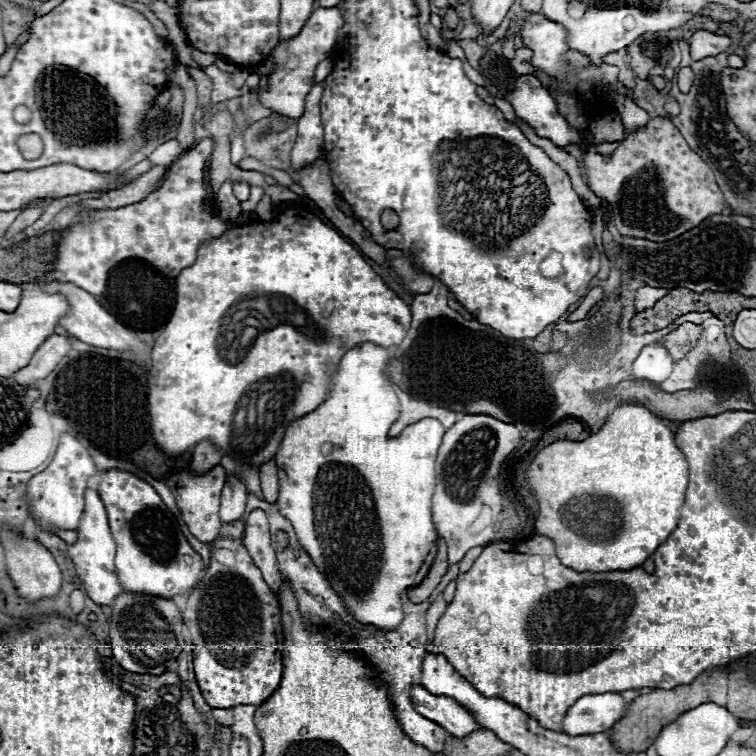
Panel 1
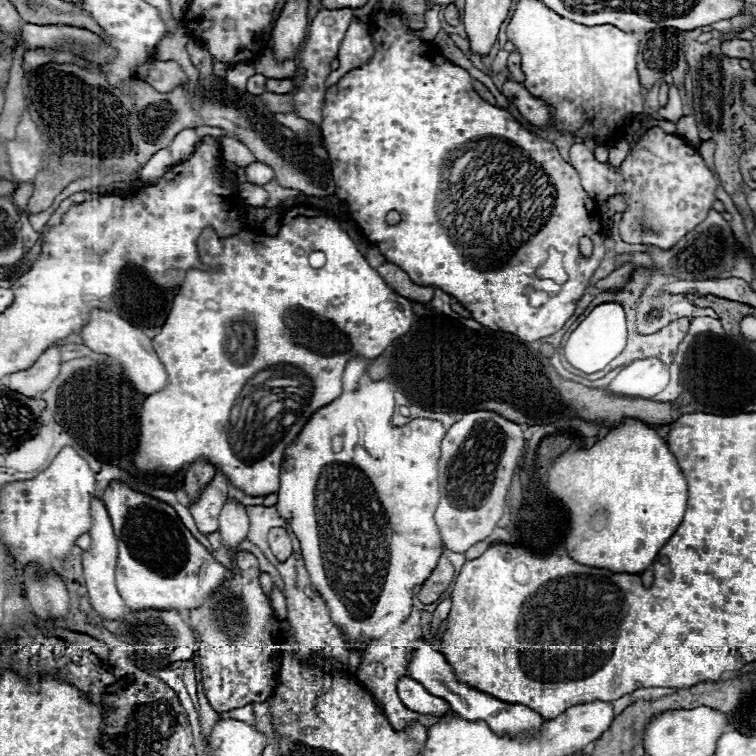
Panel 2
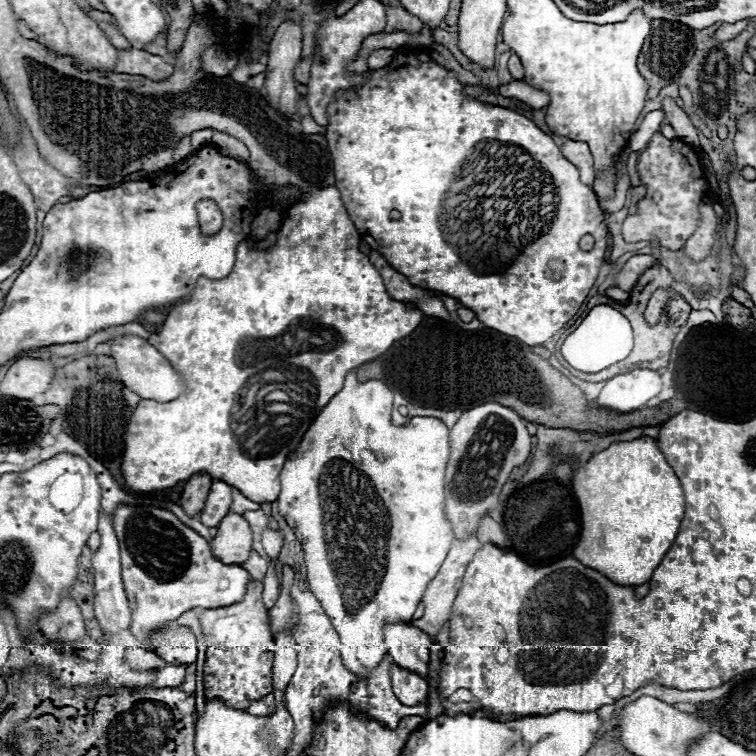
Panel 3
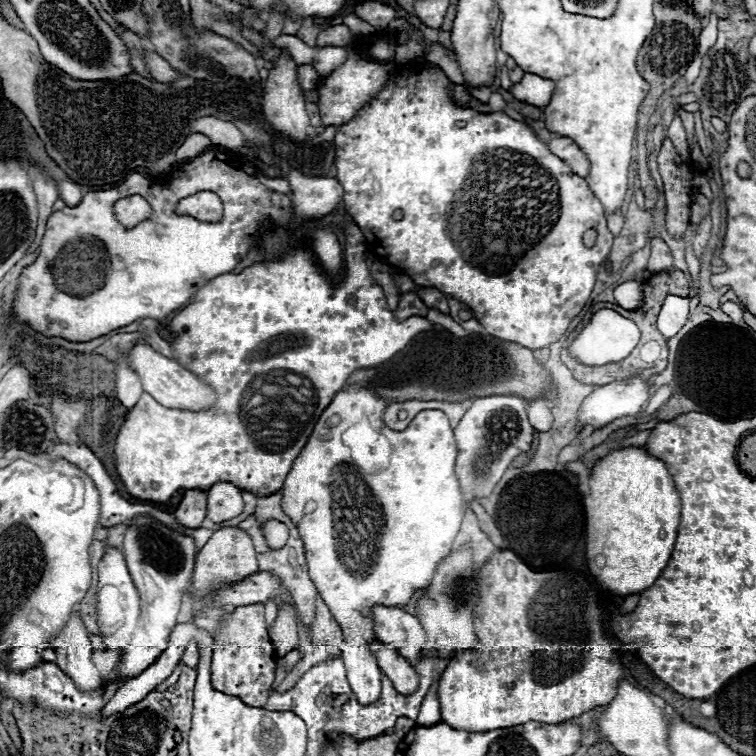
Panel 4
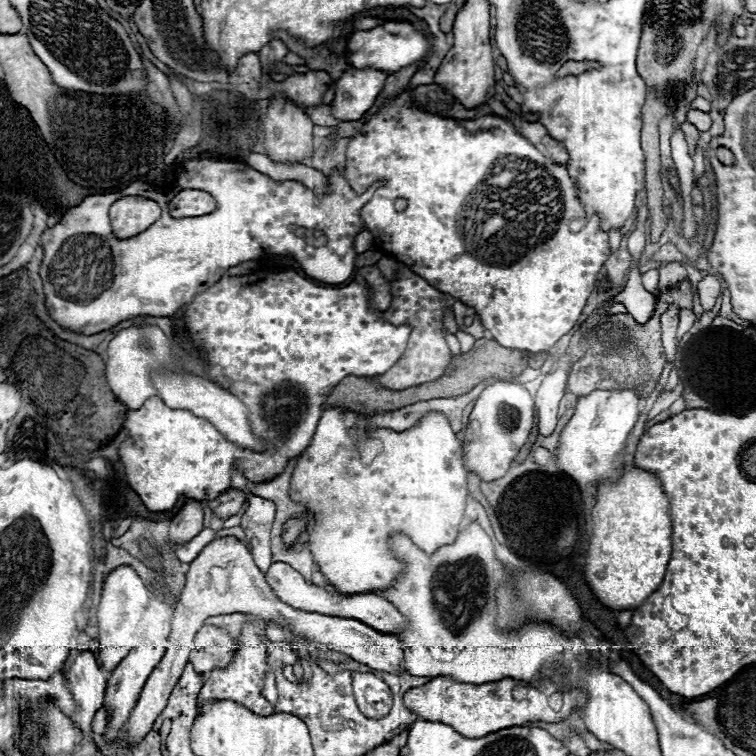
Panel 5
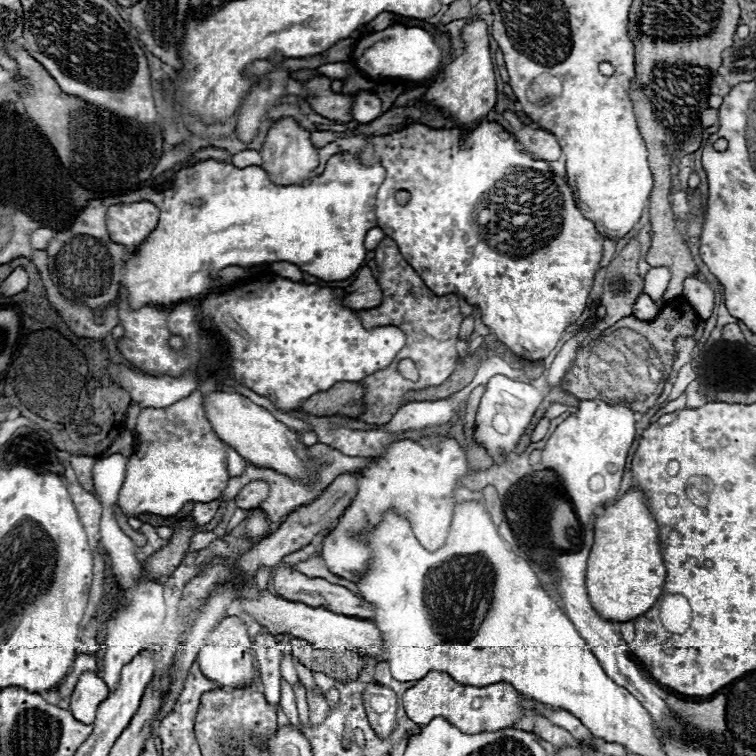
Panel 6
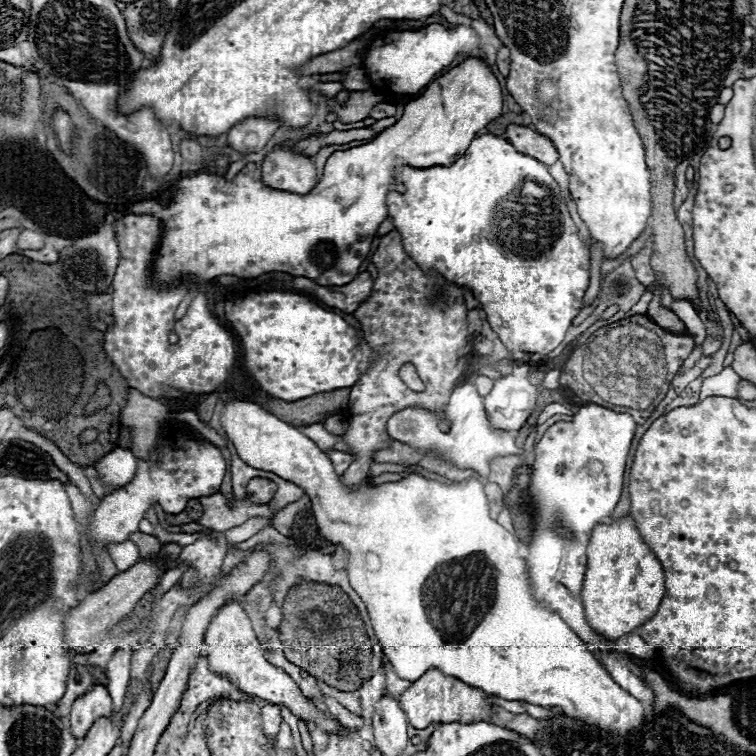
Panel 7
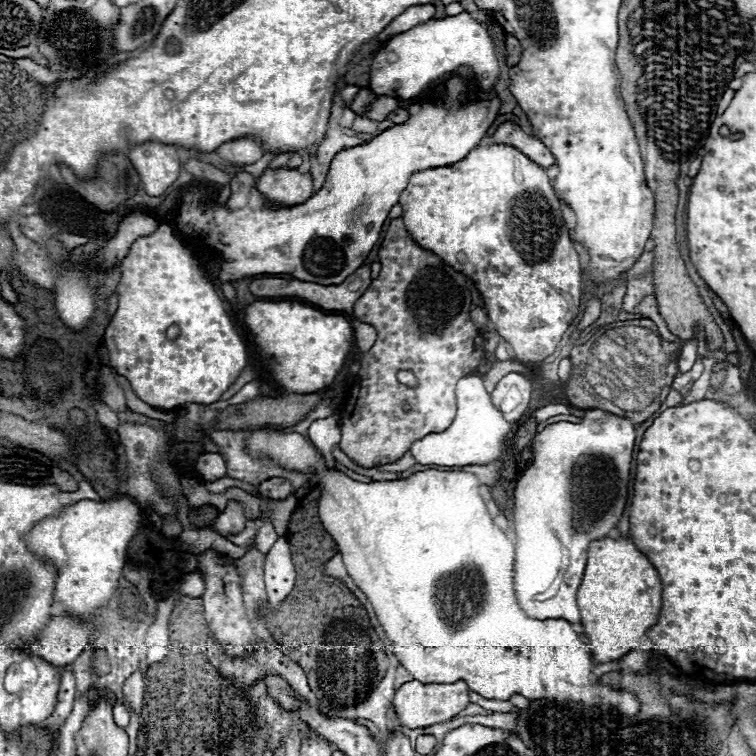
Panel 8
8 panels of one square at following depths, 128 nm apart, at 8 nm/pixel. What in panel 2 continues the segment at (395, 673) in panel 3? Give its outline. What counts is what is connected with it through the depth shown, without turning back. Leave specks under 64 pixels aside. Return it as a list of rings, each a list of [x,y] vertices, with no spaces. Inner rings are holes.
[[[410,676],[400,680],[398,694],[400,694],[400,700],[408,704],[408,708],[412,708],[414,712],[420,712],[426,716],[438,716],[438,718],[444,718],[446,714],[454,714],[446,700],[432,696],[420,682],[412,680]]]

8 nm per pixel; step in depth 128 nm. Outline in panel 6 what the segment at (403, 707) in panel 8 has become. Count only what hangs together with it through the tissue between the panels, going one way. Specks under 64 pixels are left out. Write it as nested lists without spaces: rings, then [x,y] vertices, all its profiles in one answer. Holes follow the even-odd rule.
[[[434,672],[418,680],[414,688],[406,690],[402,700],[404,700],[404,710],[412,722],[428,724],[432,718],[444,716],[452,726],[456,726],[464,734],[496,732],[502,728],[512,728],[522,718],[524,712],[520,704],[520,694],[514,692],[514,688],[506,682],[476,688],[476,686],[456,684],[452,678]]]

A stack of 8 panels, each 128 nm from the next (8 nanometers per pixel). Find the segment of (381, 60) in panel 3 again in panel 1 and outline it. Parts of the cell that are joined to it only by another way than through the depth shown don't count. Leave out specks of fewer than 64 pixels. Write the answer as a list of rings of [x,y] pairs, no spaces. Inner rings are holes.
[[[322,82],[314,84],[304,100],[304,114],[298,118],[298,138],[290,152],[294,170],[306,168],[322,156],[322,122],[320,122]]]

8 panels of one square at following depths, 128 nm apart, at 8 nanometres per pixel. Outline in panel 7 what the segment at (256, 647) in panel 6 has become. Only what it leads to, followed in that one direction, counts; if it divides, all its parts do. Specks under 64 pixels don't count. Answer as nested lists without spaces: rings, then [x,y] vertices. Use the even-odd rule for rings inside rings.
[[[266,702],[262,706],[262,724],[264,724],[266,736],[278,734],[278,728],[280,728],[280,706],[278,704]]]

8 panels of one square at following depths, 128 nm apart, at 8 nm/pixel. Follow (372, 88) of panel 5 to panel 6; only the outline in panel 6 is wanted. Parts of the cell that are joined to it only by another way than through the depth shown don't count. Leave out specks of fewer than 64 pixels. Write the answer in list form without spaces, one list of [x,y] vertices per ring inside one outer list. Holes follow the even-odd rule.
[[[358,90],[354,94],[350,114],[352,114],[354,122],[368,124],[380,116],[380,108],[382,108],[382,102],[376,98],[376,94],[372,94],[370,90]]]

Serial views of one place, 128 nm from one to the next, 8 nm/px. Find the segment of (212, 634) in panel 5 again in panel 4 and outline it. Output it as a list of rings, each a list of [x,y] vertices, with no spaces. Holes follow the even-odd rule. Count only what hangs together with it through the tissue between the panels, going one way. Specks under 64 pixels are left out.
[[[188,644],[188,646],[184,648],[180,662],[186,664],[186,666],[190,666],[190,668],[196,668],[196,664],[198,664],[198,650],[196,650],[194,644]]]

